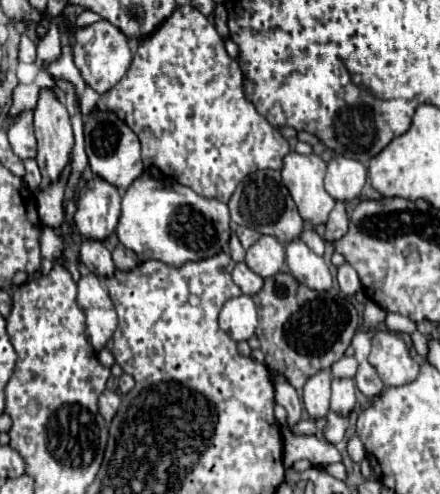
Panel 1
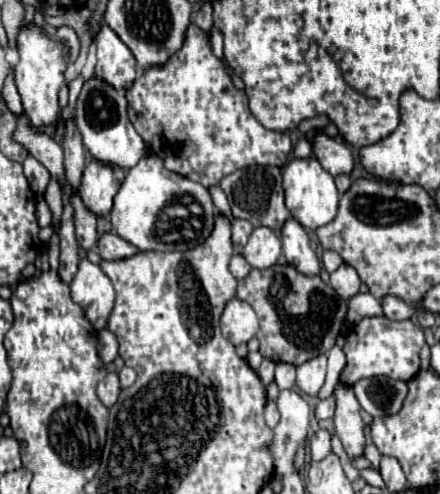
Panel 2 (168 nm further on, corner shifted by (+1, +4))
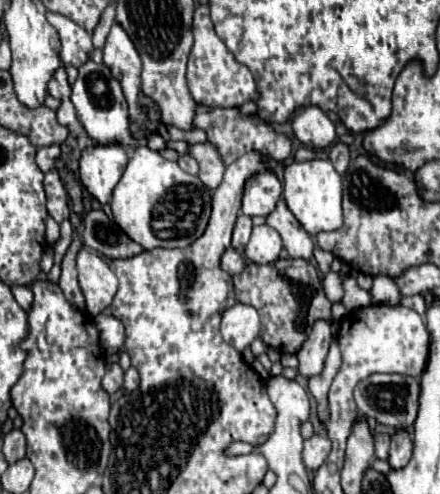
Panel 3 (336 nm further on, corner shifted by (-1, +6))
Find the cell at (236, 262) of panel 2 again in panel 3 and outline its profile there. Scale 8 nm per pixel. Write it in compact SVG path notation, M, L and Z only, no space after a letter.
M227 247L221 255L221 269L229 275L237 275L241 273L243 267L245 267L245 259L233 247Z

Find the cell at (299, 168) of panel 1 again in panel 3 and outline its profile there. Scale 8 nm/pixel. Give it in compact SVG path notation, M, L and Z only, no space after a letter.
M313 159L313 161L293 161L285 167L283 181L283 197L287 207L303 225L309 235L317 235L321 231L335 231L343 225L341 211L341 175L335 171L329 159Z

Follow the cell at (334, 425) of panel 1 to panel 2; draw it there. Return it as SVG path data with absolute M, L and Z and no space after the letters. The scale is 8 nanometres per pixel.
M319 429L311 439L309 439L309 447L311 447L311 457L313 461L319 461L323 457L327 457L331 453L331 433L327 429Z

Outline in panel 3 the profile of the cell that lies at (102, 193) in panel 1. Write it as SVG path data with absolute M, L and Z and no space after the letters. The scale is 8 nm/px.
M119 143L111 145L93 145L81 153L79 175L83 187L105 205L111 199L111 193L125 171L129 157Z

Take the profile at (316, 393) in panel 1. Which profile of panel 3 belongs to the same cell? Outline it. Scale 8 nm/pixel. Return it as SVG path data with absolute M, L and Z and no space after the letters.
M315 321L309 337L301 345L301 349L295 353L299 359L299 373L303 377L313 377L321 373L325 353L331 343L331 323L329 321Z

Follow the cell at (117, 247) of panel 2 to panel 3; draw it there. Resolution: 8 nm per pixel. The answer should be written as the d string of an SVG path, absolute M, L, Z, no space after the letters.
M103 209L87 211L81 221L83 245L97 253L103 253L109 259L125 259L143 251L143 247L135 243L127 233L123 233L121 227L103 213Z

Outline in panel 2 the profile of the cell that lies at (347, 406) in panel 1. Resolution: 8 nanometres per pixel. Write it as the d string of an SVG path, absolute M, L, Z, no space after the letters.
M337 383L333 397L335 397L335 417L333 417L335 433L343 441L345 453L349 457L359 457L363 455L365 435L363 435L363 419L359 415L361 407L353 393L353 387Z

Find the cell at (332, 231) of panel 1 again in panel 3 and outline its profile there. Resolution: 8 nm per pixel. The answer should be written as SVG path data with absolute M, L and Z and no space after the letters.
M333 143L329 147L329 159L331 159L333 167L337 169L337 173L345 173L345 169L349 165L349 147L345 143Z

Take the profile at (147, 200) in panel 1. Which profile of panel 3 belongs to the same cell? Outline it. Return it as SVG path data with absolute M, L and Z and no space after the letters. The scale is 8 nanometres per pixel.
M137 147L125 173L111 195L111 209L117 225L143 249L187 247L207 227L211 215L211 191L199 177L185 173L177 163L165 161L149 147Z

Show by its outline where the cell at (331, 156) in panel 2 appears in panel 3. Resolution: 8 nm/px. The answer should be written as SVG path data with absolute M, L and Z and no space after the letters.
M315 105L299 109L291 119L291 127L293 127L295 137L305 147L313 147L315 151L325 149L335 143L335 125Z

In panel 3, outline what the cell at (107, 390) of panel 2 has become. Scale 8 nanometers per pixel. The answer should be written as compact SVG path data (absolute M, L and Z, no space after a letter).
M111 363L105 371L105 377L103 377L103 389L109 395L115 393L123 385L123 375L125 375L125 371L119 367L119 363Z

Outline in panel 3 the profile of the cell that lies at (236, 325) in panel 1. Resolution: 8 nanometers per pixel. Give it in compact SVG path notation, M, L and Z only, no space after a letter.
M237 303L223 313L221 335L237 351L243 351L259 335L259 313L251 305Z

